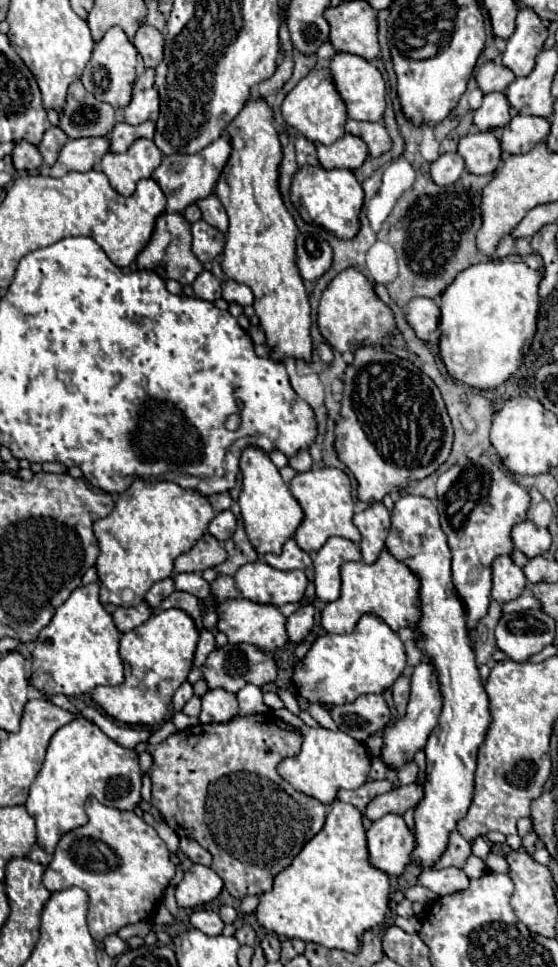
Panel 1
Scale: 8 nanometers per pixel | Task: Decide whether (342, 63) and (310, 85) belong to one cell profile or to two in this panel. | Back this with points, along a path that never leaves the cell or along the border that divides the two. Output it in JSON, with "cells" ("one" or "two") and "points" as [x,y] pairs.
{"cells":"two","points":[[328,64],[332,72],[333,82],[336,84],[336,89],[340,92],[341,98],[346,102],[349,118]]}

